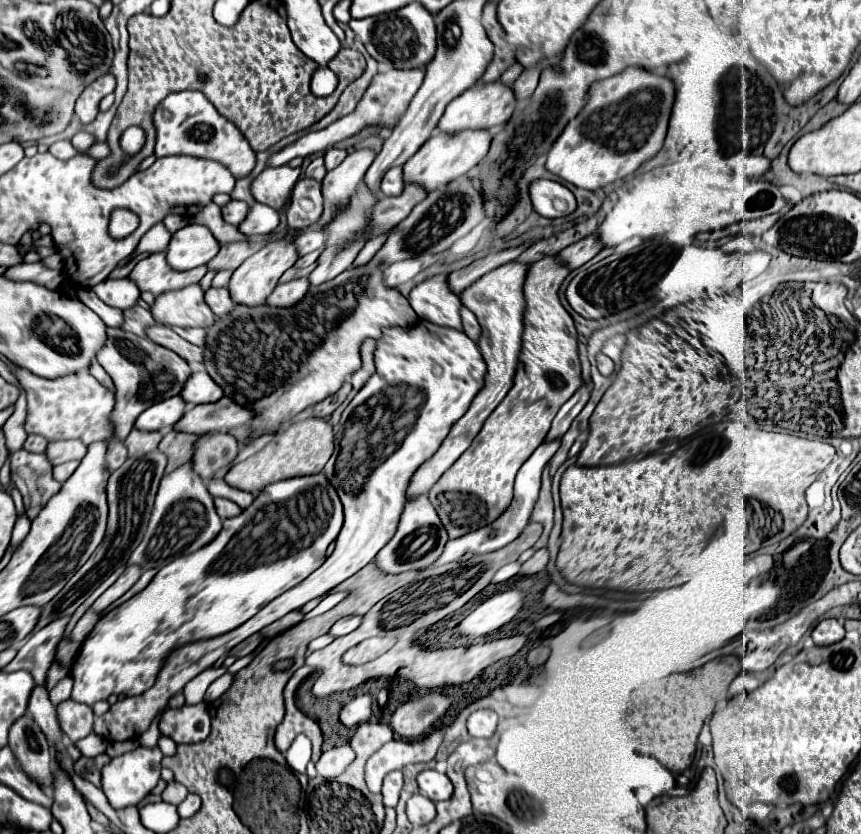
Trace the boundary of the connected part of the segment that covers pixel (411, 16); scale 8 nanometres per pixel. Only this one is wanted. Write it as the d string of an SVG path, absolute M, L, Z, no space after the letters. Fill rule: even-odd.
M413 2L393 14L387 14L383 20L377 20L375 16L351 20L349 26L377 62L389 62L393 64L393 68L419 68L431 62L431 58L435 56L435 22L421 4Z

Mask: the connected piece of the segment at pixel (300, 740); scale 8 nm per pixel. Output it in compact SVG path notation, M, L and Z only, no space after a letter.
M297 736L295 742L291 744L291 748L285 752L285 758L289 762L289 766L295 772L305 772L305 766L311 760L311 742L307 736Z

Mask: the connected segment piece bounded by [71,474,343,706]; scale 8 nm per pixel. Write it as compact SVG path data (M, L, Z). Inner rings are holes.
M323 474L269 484L239 516L223 520L221 532L203 546L203 550L197 550L197 554L185 554L183 558L175 558L163 566L147 588L107 612L95 624L71 668L71 678L75 682L71 698L93 706L111 694L143 694L155 684L163 658L167 658L175 646L183 646L183 642L197 642L199 638L217 638L219 634L227 634L227 630L235 630L235 626L253 618L263 606L267 606L267 602L275 600L279 594L287 592L315 572L325 562L325 550L337 538L341 526L341 500L335 490L331 496L331 484Z

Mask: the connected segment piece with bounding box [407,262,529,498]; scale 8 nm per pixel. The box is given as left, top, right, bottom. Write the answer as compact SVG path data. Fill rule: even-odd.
M509 262L503 264L495 270L491 270L489 274L485 274L483 278L479 278L477 282L473 282L461 296L461 302L477 316L479 324L481 324L481 338L477 342L483 360L487 362L487 376L485 376L485 388L477 394L477 398L471 402L469 410L465 412L463 418L459 418L449 436L443 440L441 448L423 464L419 466L419 470L413 474L409 490L407 490L407 498L417 496L417 494L427 494L431 490L431 486L439 480L439 476L469 448L471 440L477 436L477 432L481 430L483 422L487 420L487 416L497 408L497 404L505 398L505 394L511 390L513 386L513 376L515 376L515 368L517 368L517 356L521 350L521 334L523 334L523 280L527 274L525 264L519 262Z

